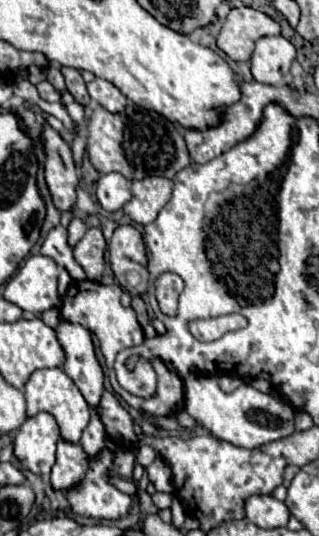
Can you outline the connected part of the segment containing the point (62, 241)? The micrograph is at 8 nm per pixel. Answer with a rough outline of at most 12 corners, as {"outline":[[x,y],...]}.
{"outline":[[67,229],[49,231],[41,253],[65,267],[71,279],[87,279],[67,245]]}

